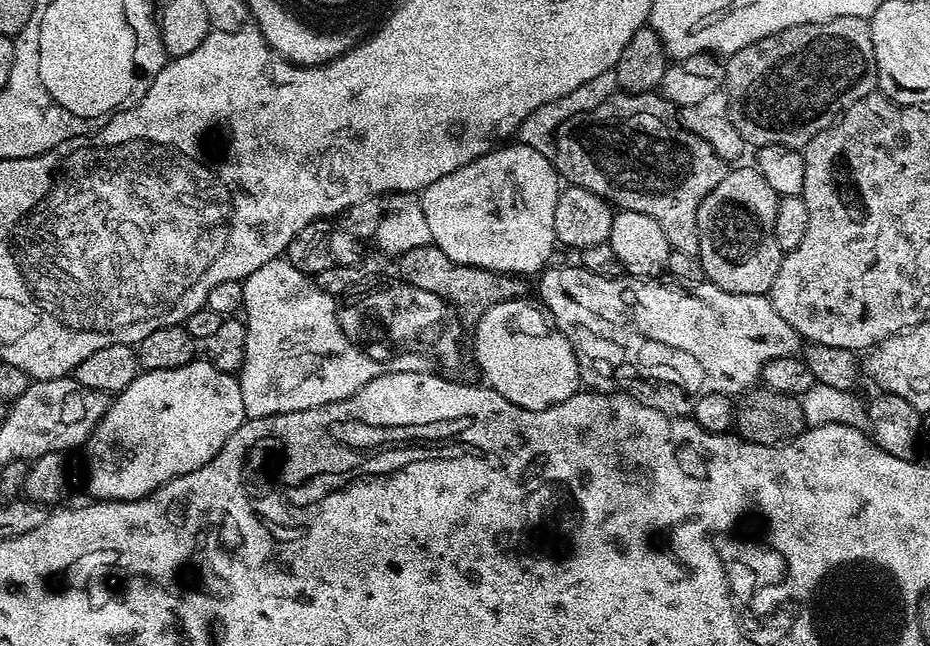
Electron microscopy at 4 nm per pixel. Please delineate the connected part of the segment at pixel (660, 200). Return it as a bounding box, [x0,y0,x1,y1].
[554,91,726,256]

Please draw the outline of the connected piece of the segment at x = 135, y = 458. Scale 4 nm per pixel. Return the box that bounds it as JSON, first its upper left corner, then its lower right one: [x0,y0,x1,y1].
[83,358,245,501]

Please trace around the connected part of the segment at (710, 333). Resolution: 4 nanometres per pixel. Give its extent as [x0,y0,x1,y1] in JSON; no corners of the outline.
[539,266,802,417]

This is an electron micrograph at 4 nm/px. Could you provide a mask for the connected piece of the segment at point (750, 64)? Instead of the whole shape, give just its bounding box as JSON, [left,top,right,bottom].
[723,16,877,150]

